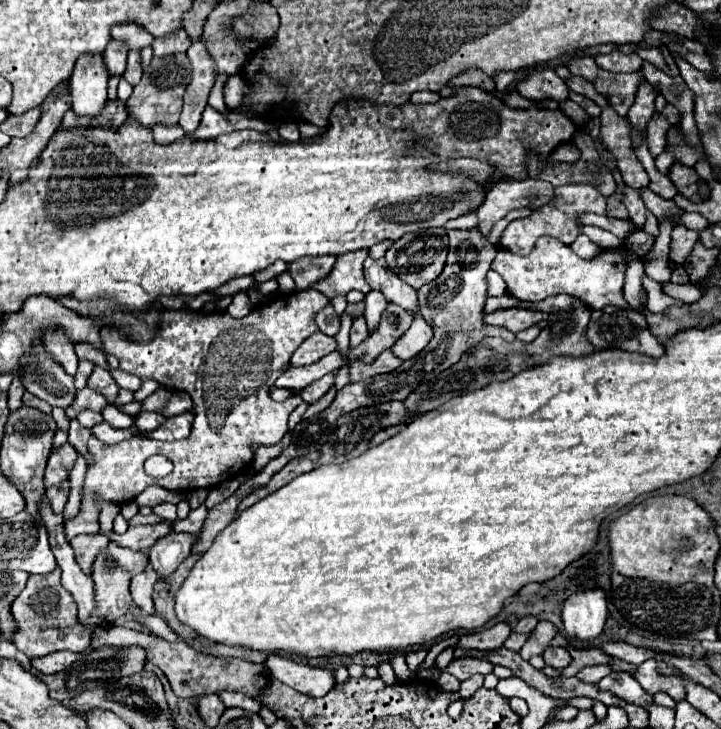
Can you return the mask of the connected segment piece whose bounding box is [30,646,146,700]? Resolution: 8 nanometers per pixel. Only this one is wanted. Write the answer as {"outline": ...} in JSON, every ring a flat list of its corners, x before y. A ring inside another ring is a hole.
{"outline":[[102,646,100,650,92,650,88,652,84,658,76,660,72,666,68,666,68,670,56,672,52,676,44,676,38,670,30,670,34,676,40,676,40,680,48,686,50,696,56,700,70,700,76,694,84,692,84,690,94,690,98,686,108,686,110,682,116,682,124,676,142,672,146,664,146,650,142,646,128,646,128,648,118,648,118,646]]}

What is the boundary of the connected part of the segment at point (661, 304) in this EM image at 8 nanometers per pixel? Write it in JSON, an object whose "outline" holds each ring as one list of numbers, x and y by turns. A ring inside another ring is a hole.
{"outline":[[644,276,644,288,646,288,646,292,648,292,648,310,650,310,650,312,664,312,668,306,680,304,678,300,662,294,660,284,654,282,654,280,648,278,648,276]]}

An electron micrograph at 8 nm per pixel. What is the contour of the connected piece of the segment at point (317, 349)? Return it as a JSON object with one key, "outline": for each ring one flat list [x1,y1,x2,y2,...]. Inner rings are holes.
{"outline":[[316,332,316,334,312,334,310,338,306,338,300,344,300,348,292,354,290,364,292,366,308,366,308,364,314,364,320,358,324,358,326,354,330,354,334,348,336,348,336,342,330,340,330,336,326,336,322,332]]}

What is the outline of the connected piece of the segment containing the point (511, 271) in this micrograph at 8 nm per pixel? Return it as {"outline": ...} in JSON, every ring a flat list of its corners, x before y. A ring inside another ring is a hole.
{"outline":[[542,236,534,250,528,256,516,256,508,250,498,250,492,270,496,270,508,286,508,294,526,300,526,302,538,302,546,296,556,294,572,294,584,302,590,304,592,310,600,310,608,304,616,308,628,308,626,300,622,298,622,284,624,284,624,272,626,272,626,252,624,250,604,250,592,260,584,260,572,252,572,248,556,238]]}

